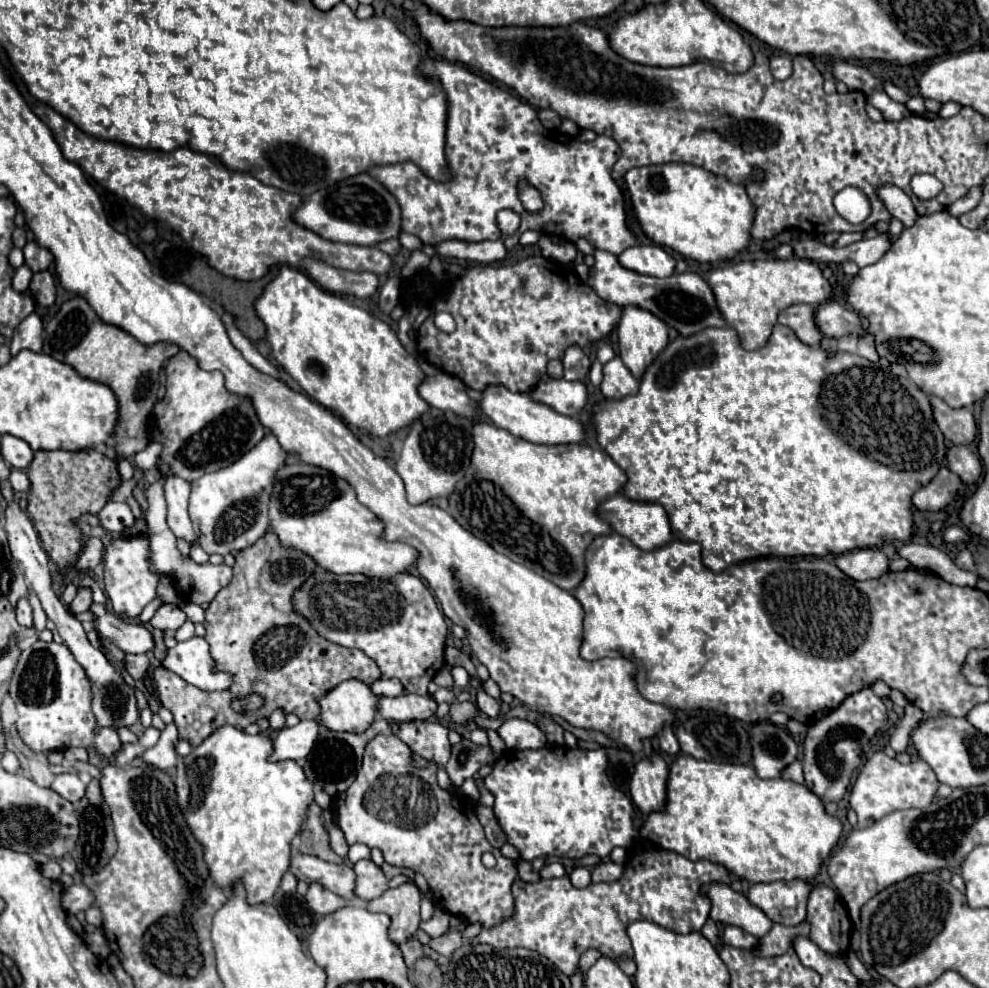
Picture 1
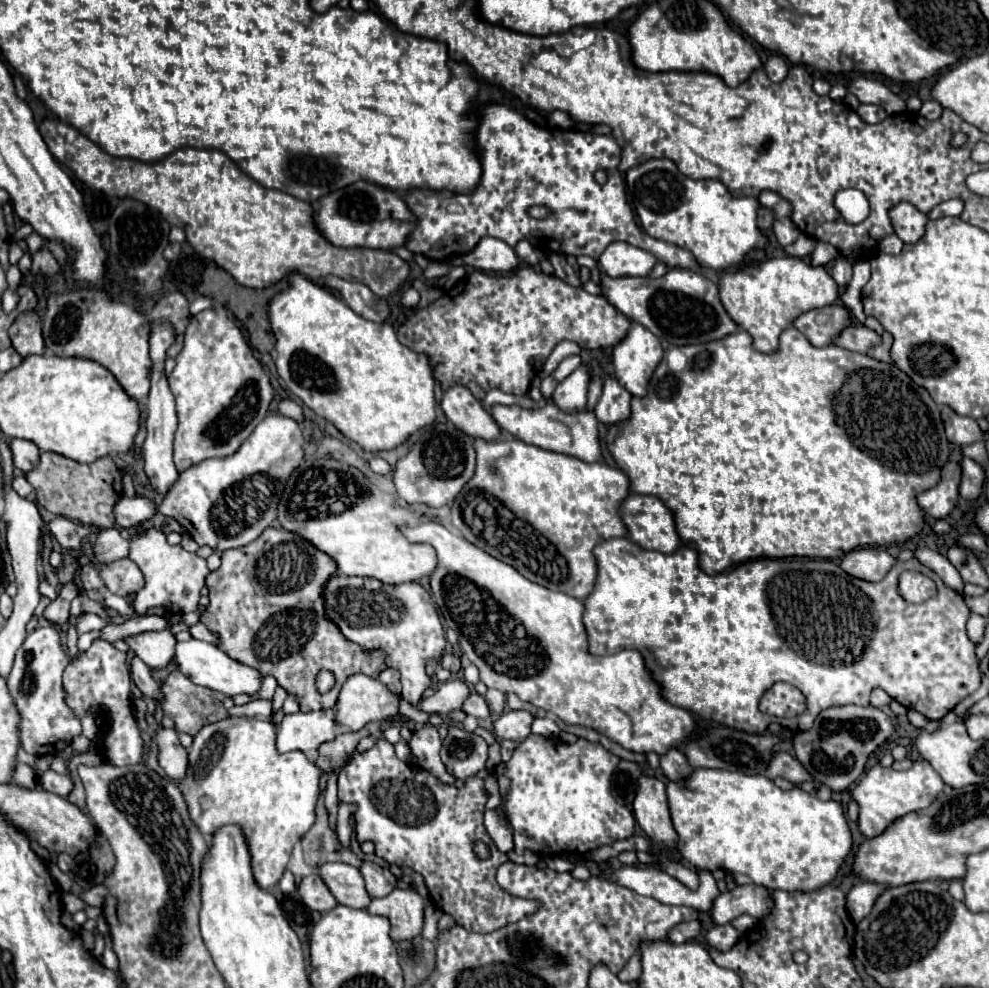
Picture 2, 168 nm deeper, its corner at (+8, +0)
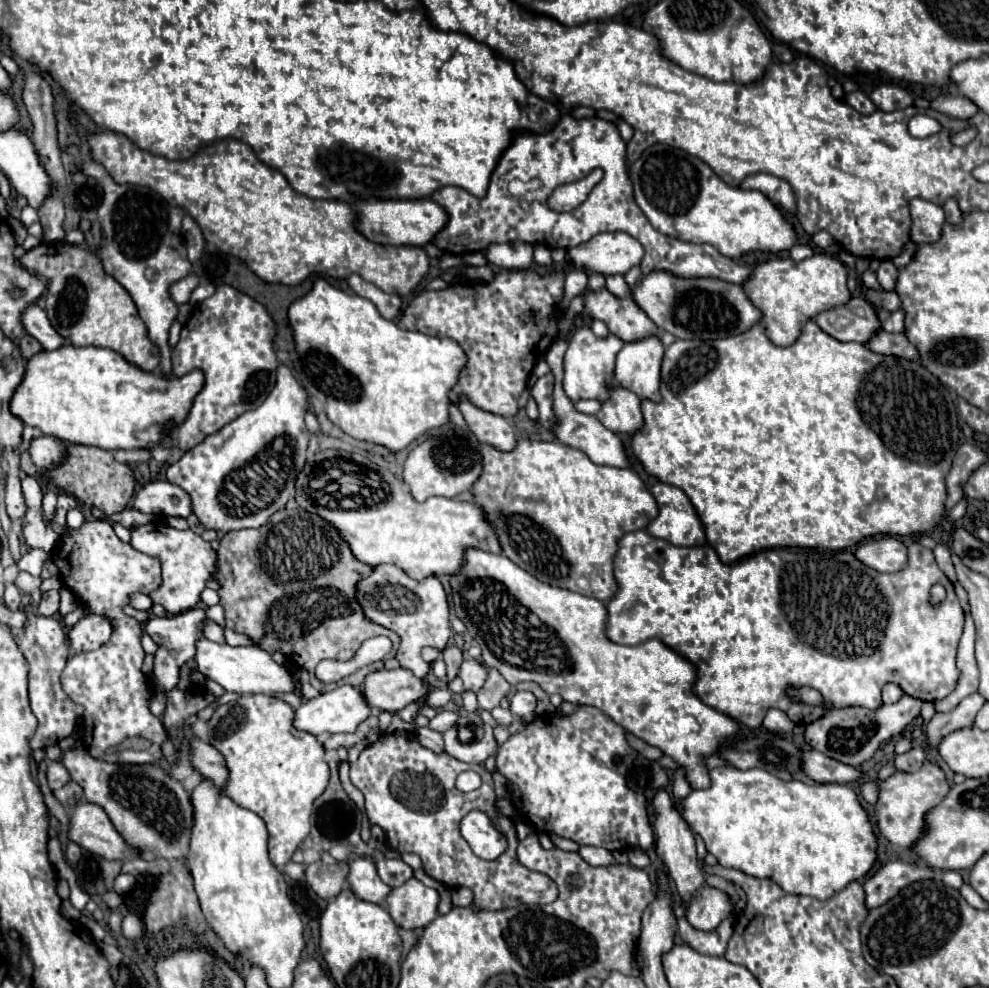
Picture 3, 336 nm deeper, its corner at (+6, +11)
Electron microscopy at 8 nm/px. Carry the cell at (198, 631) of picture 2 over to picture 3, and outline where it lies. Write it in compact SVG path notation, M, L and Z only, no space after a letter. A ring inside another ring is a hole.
M224 628L224 636L226 636L226 642L228 642L230 646L248 646L248 644L254 644L248 636L238 634L238 632L230 630L230 628Z

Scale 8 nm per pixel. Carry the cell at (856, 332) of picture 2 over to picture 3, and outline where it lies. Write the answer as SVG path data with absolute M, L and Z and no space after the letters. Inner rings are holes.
M878 332L866 346L876 354L896 356L896 358L906 358L906 360L920 360L920 356L916 356L918 350L908 342L904 332L900 332L900 334Z

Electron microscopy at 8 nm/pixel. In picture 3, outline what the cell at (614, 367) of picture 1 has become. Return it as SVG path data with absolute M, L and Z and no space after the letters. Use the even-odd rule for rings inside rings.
M612 388L612 396L596 412L596 418L616 434L634 436L642 424L644 416L640 410L640 398L626 388Z

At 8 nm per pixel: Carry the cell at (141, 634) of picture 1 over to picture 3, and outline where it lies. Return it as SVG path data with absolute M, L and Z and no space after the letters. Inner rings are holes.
M192 608L176 616L166 616L166 618L150 618L144 624L144 632L158 644L158 652L154 654L154 680L156 686L164 692L174 690L178 680L180 680L180 668L184 662L192 660L196 654L196 642L204 638L202 628L204 628L206 612L202 608Z

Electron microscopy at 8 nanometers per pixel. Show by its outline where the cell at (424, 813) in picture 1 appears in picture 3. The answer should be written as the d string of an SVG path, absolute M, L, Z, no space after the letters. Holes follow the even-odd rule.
M382 734L374 744L366 746L360 754L360 758L350 764L350 780L352 784L364 794L366 798L366 814L370 818L372 824L378 824L384 834L386 840L390 844L390 848L398 850L398 852L414 852L420 856L422 866L426 870L428 876L432 876L438 882L444 882L446 886L466 886L474 892L474 904L478 910L504 910L504 908L516 908L520 904L550 904L558 898L558 888L552 882L552 878L548 878L546 874L528 870L526 866L522 866L516 858L516 846L518 846L518 836L516 836L516 828L512 818L504 816L498 812L496 808L496 794L494 794L494 780L492 774L484 770L484 766L468 766L456 758L452 758L450 754L442 752L436 754L428 748L424 748L418 738L410 738L410 736L402 736L402 734ZM464 770L474 770L480 774L482 778L482 786L474 792L460 792L454 786L454 780L460 772ZM470 810L484 810L492 822L496 824L496 828L500 832L506 834L508 838L508 850L506 850L506 860L482 860L478 858L468 842L462 838L460 834L460 820L470 812Z

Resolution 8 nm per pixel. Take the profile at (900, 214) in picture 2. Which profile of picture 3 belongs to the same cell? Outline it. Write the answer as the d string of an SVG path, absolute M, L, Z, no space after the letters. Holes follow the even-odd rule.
M914 198L910 202L912 212L912 242L914 244L930 244L940 240L944 226L944 210L932 202L922 198Z

